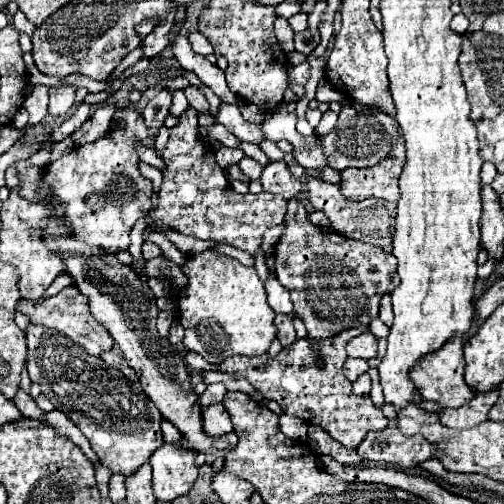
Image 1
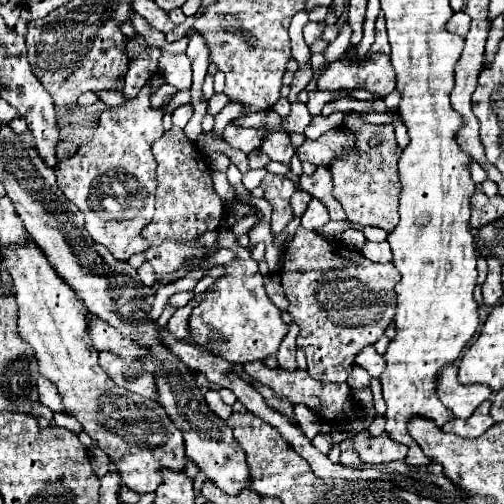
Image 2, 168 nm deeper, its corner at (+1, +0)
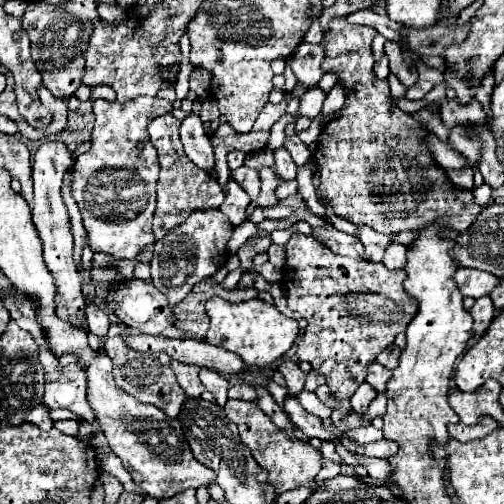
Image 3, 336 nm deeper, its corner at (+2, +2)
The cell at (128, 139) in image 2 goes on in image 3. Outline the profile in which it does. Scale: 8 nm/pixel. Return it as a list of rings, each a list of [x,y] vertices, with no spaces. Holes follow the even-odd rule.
[[[140,96],[130,102],[106,102],[96,100],[94,102],[94,116],[96,126],[92,130],[90,150],[74,160],[72,166],[72,198],[76,200],[84,228],[88,232],[88,244],[94,252],[108,252],[116,258],[136,258],[144,246],[154,244],[156,236],[152,234],[152,214],[156,210],[156,184],[158,184],[158,172],[160,162],[156,148],[152,146],[148,138],[146,126],[152,122],[152,118],[158,118],[162,114],[168,114],[172,110],[172,104],[162,98],[150,98]]]

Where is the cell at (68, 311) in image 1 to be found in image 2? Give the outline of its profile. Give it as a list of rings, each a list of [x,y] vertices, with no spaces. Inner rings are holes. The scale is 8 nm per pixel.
[[[91,318],[89,320],[89,334],[93,340],[93,346],[103,352],[113,352],[121,358],[137,358],[141,356],[141,348],[137,348],[137,344],[133,344],[133,340],[125,340],[125,336],[117,336],[115,328],[109,328],[109,324],[105,324],[99,318]]]

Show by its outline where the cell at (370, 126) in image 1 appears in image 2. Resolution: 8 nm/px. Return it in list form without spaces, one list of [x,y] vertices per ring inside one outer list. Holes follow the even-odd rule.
[[[335,128],[325,132],[317,140],[305,140],[295,152],[301,162],[311,162],[317,166],[331,164],[333,156],[339,156],[343,150],[353,146],[353,134],[345,128]]]

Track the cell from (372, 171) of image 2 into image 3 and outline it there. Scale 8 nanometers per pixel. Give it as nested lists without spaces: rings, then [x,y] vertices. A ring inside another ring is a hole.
[[[344,20],[330,22],[330,30],[324,34],[322,42],[328,46],[324,72],[338,74],[338,82],[344,84],[348,98],[322,128],[318,138],[314,162],[320,168],[320,192],[330,200],[340,218],[354,224],[368,224],[382,234],[420,230],[432,220],[440,220],[444,226],[464,232],[486,206],[474,202],[472,190],[456,188],[446,178],[422,140],[426,126],[396,108],[390,102],[388,82],[374,78],[370,44],[376,34],[372,26],[348,24]],[[370,194],[380,198],[370,200]],[[396,194],[402,194],[402,202],[386,198],[394,198]]]

